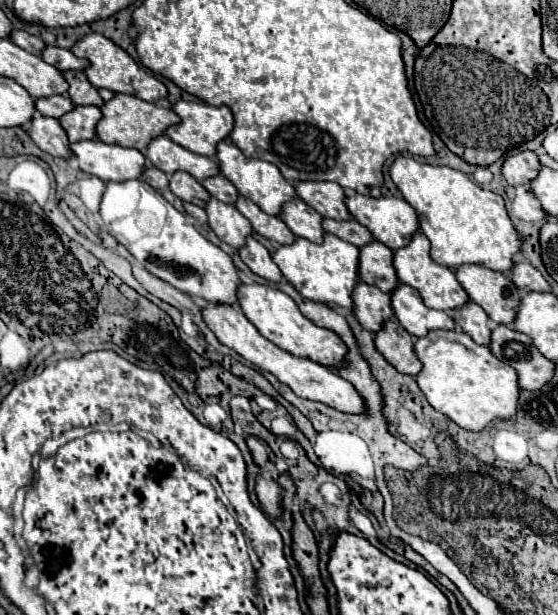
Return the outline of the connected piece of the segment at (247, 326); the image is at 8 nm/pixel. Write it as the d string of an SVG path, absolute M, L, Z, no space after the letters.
M207 303L207 305L203 305L203 319L223 345L235 349L241 357L245 357L247 361L257 365L261 371L273 373L281 383L289 385L295 395L299 395L303 399L321 401L321 403L329 405L337 411L343 411L343 413L365 411L365 401L361 399L361 395L357 395L357 389L349 381L341 379L337 373L333 373L331 369L327 369L311 359L301 359L301 357L295 357L295 355L279 349L275 343L265 339L257 331L257 327L253 327L253 323L249 323L249 319L243 315L243 311L239 307Z

